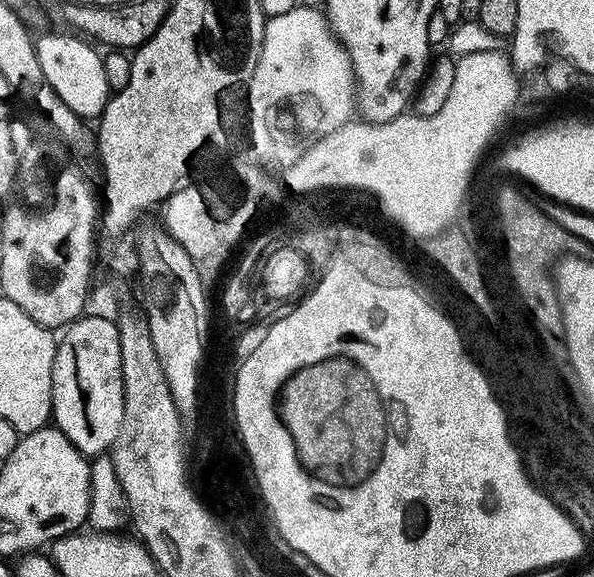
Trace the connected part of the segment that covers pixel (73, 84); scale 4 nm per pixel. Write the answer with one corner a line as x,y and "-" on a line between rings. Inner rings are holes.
64,34
68,36
44,36
35,41
36,53
38,54
38,66
42,66
42,74
46,74
46,82
54,86
58,98
74,110
74,114
85,118
98,118
104,112
110,99
110,89
106,82
106,70
104,69
104,57
87,39
76,34

